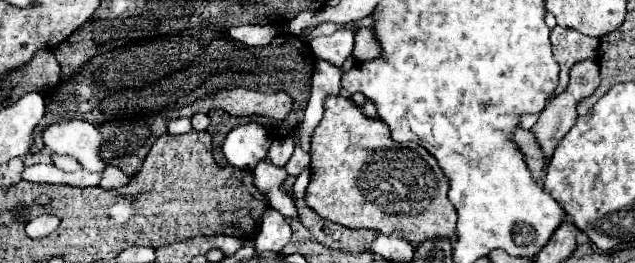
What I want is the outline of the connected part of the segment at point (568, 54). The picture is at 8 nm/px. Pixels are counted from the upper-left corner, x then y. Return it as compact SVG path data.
M556 25L550 33L550 43L552 43L554 59L560 65L560 85L554 91L554 95L558 95L568 85L570 67L582 59L596 57L600 41L596 37L588 37L588 35L574 31L574 29L566 29L566 27Z

